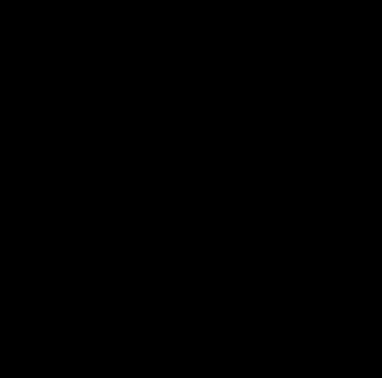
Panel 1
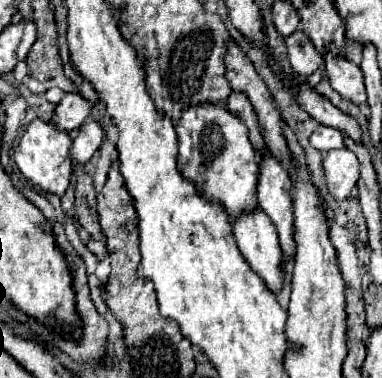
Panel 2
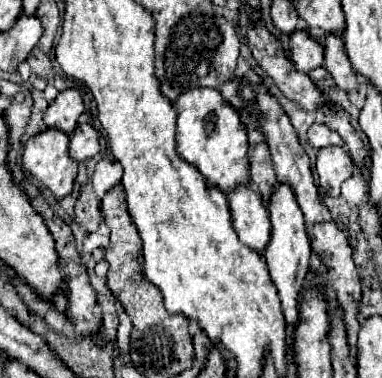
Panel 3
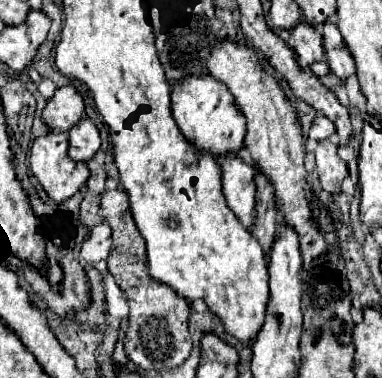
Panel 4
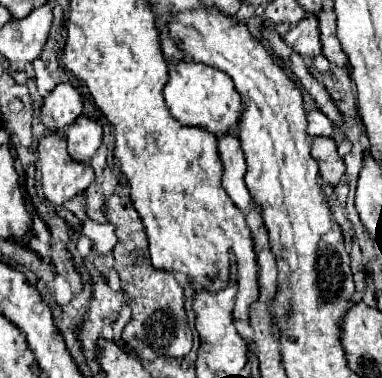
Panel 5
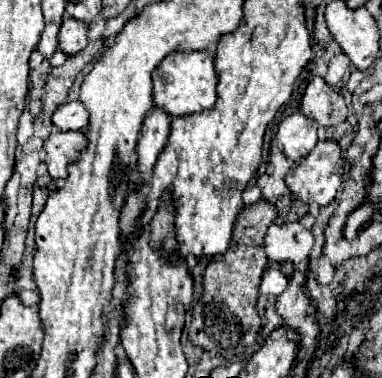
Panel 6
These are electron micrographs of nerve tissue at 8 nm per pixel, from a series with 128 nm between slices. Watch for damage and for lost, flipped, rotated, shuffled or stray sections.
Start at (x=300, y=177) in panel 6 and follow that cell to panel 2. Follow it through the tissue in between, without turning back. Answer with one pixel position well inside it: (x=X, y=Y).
(x=43, y=156)

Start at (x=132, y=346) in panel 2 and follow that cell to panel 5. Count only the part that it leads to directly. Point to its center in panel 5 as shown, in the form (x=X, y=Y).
(x=158, y=327)

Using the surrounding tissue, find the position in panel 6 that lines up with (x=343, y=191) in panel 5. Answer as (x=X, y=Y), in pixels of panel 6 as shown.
(x=38, y=191)

